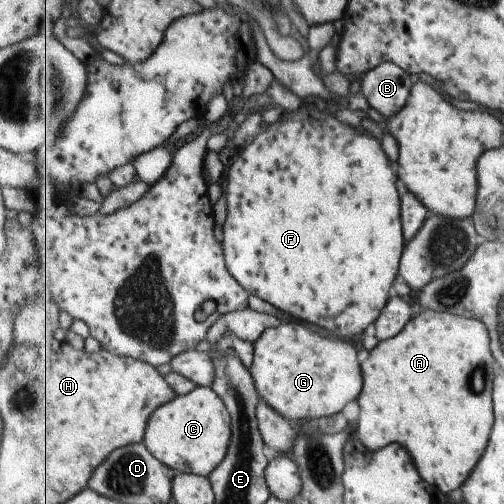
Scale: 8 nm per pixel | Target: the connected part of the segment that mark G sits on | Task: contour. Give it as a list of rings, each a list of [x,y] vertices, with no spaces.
[[[285,322],[279,328],[267,329],[261,335],[254,348],[251,372],[255,377],[255,386],[261,401],[271,406],[288,421],[297,424],[300,421],[316,421],[323,416],[337,414],[351,400],[359,398],[364,387],[364,378],[361,376],[362,364],[359,364],[359,359],[353,344],[323,336],[323,334],[315,332],[313,328],[303,326],[303,324]]]

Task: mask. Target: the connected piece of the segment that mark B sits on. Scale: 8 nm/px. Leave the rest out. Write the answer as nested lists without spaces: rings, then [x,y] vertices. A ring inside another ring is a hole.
[[[392,62],[380,64],[361,79],[362,94],[369,106],[386,119],[397,115],[406,106],[414,86],[410,73]]]

